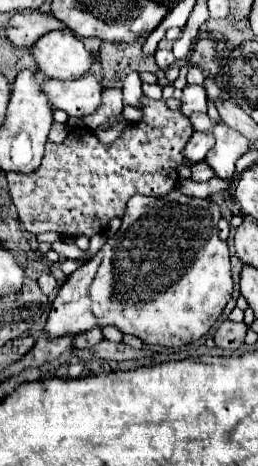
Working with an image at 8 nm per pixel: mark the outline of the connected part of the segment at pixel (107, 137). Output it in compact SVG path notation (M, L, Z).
M123 119L123 121L119 121L119 123L115 123L113 127L109 127L109 129L93 129L93 133L95 133L95 137L101 141L101 143L113 143L113 141L117 141L119 137L121 137L121 133L125 131L125 127L129 125L129 121L127 119Z

